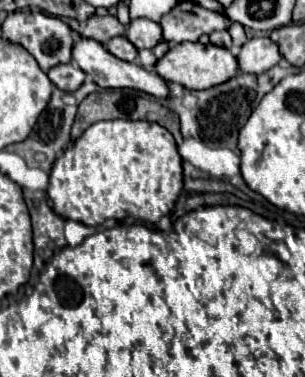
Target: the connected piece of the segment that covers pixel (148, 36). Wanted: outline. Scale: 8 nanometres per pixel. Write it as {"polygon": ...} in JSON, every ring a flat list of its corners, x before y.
{"polygon":[[137,18,131,22,125,38,135,44,139,50,141,48,153,48,155,44,163,42,163,36,161,36,161,26,159,22,153,22,149,18]]}

